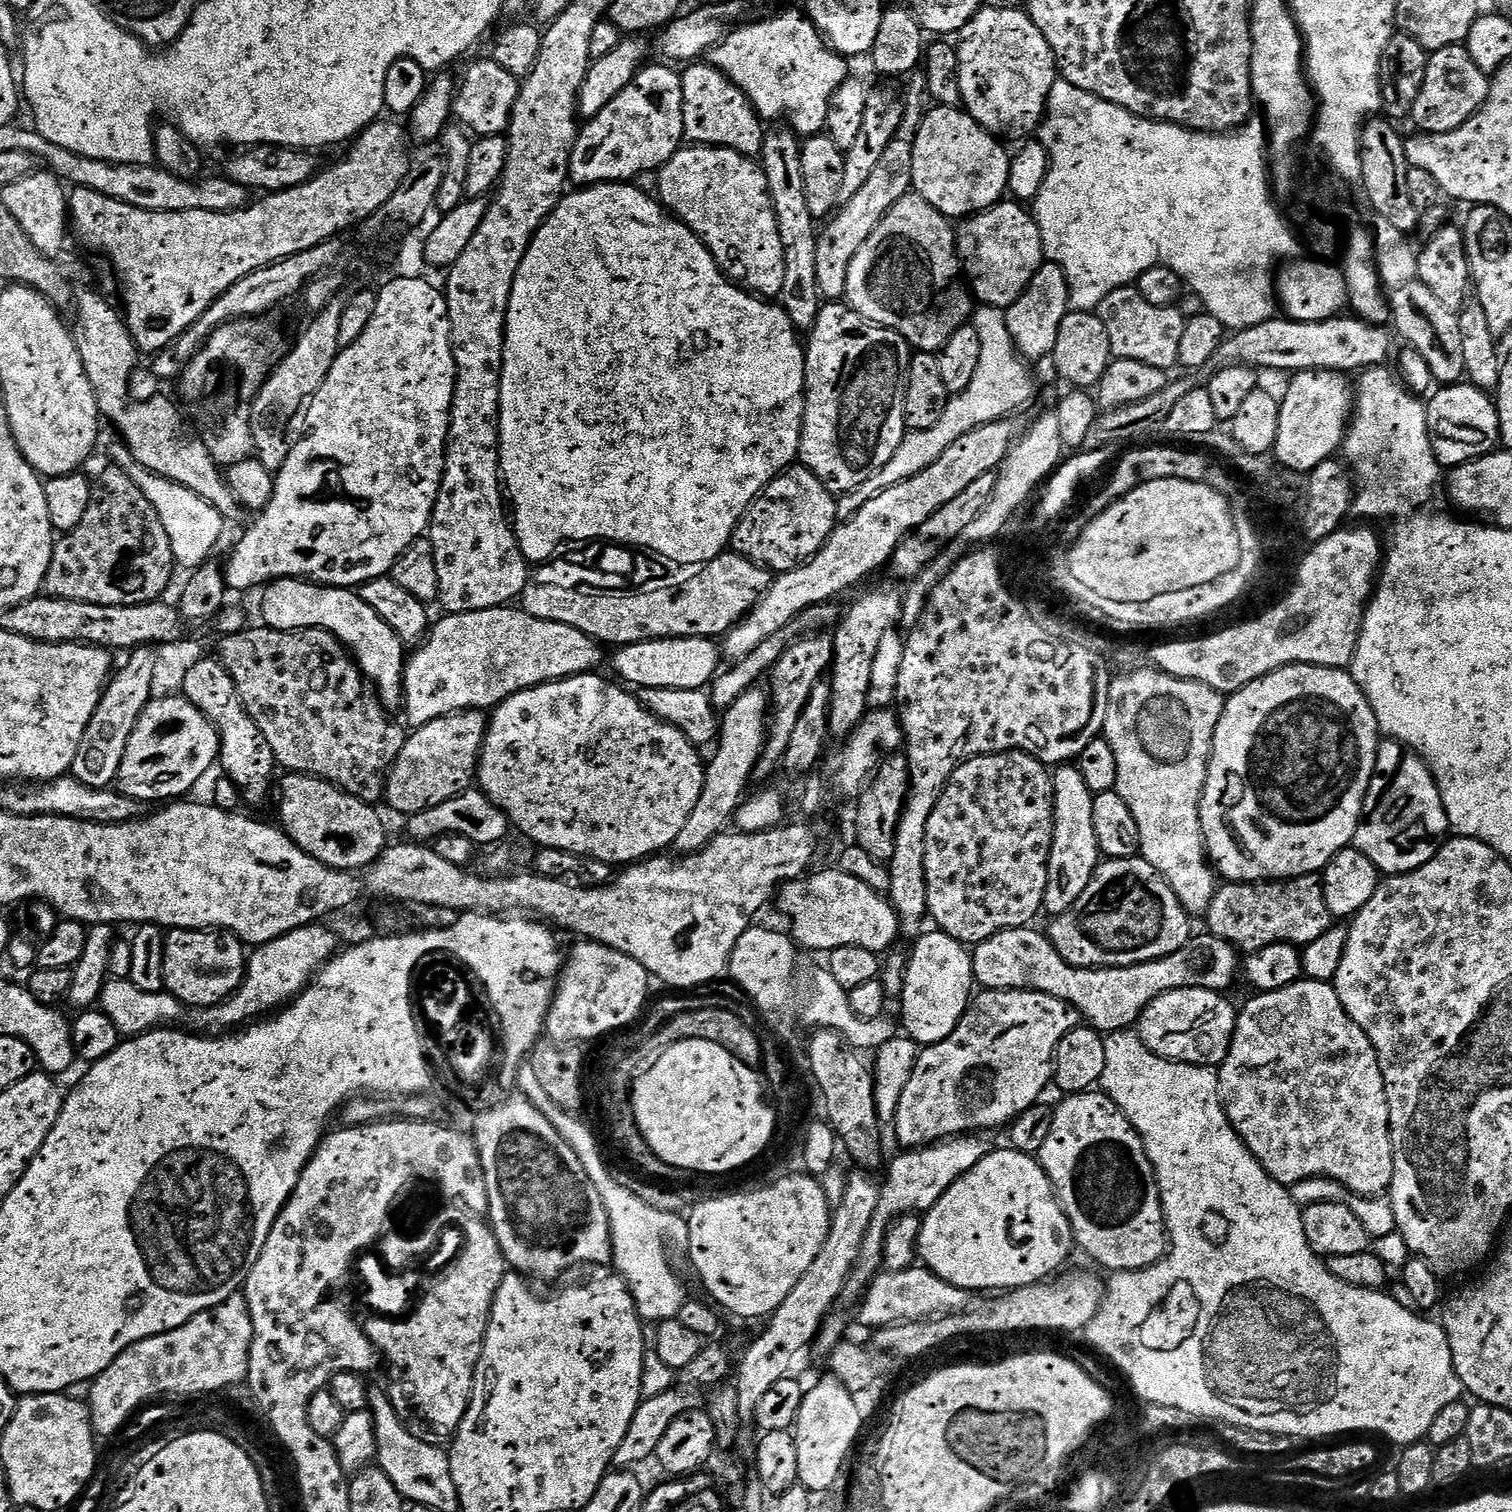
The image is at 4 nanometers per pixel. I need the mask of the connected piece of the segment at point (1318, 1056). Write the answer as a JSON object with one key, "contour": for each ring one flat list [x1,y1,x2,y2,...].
{"contour":[[1302,978,1296,984,1286,986,1277,992,1261,992,1253,995,1253,1000,1245,1008,1239,1009,1236,1017,1236,1033,1224,1063,1219,1065,1220,1101,1224,1103,1224,1113,1234,1126,1234,1130,1242,1138,1242,1142,1258,1158,1258,1162,1278,1183,1291,1186,1309,1180,1315,1176,1324,1176,1328,1180,1336,1180,1346,1186,1357,1196,1379,1197,1392,1187,1394,1174,1394,1150,1390,1134,1390,1110,1386,1098,1386,1086,1382,1078,1382,1070,1378,1066,1378,1058,1368,1035,1346,1014,1342,1002,1338,998,1335,987,1331,983]]}

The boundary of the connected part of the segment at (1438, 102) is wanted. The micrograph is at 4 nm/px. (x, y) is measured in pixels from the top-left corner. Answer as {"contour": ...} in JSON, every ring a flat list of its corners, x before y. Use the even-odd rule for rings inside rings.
{"contour":[[1464,44,1446,46,1431,53,1422,90,1418,90,1418,102,1414,102,1411,123,1416,123,1420,127,1417,129,1424,134,1458,130,1458,126,1465,124,1486,102,1489,83,1489,73,1478,70]]}

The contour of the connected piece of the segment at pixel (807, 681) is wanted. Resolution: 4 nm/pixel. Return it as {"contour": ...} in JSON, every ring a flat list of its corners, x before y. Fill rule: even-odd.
{"contour":[[809,634,792,644,782,654,782,658,770,673,770,723,766,729,764,749,760,753,758,768,762,772,772,772,783,761,786,746,790,746,790,734,794,731,794,722,806,706,806,698,816,684,825,679,832,662,832,637,828,634]]}

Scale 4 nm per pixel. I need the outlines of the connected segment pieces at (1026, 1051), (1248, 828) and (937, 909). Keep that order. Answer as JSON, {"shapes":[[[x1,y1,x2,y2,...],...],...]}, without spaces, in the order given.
{"shapes":[[[981,991,969,1003,950,1038,927,1045,917,1055,910,1080,902,1090,902,1098,898,1098,894,1121,896,1136,904,1143,903,1147,908,1150,926,1148,953,1136,984,1134,989,1131,987,1128,1003,1129,1011,1125,1018,1114,1043,1097,1040,1095,1044,1087,1053,1079,1052,1061,1056,1059,1056,1044,1062,1042,1067,1032,1078,1027,1081,1020,1076,1009,1050,994]],[[1288,664,1284,668,1279,668,1277,672,1271,672,1265,676,1260,676,1257,680,1250,682,1244,688,1239,688,1237,692,1231,693,1231,695,1225,699,1224,713,1218,722,1218,730,1214,734,1212,759,1208,762,1208,777,1204,783,1204,796,1200,799,1200,821,1202,822,1202,830,1204,831,1204,846,1212,867,1216,869,1217,873,1219,873,1225,881,1239,882,1241,884,1254,884,1257,881,1290,880,1298,876,1319,873,1341,852,1342,849,1349,847,1356,839,1356,828,1360,825,1360,815,1364,809,1364,799,1366,798,1368,787,1372,781,1372,775,1374,774,1376,749,1379,748,1382,743,1381,736,1380,727,1376,724,1376,719,1374,718,1374,710,1368,705,1368,700,1362,694,1360,687,1357,686,1351,671,1343,668,1323,668,1317,664]],[[993,752,987,756,976,756,973,760,965,760,957,764,930,814,930,822,926,822,924,842,926,846,924,870,926,872,928,916,936,923,933,925,939,931,954,938,959,944,975,946,984,940,989,940,991,936,999,932,1031,925,1032,919,1038,914,1041,915,1044,906,1046,874,1052,845,1052,778,1049,769,1041,760,1036,760,1024,752]]]}

